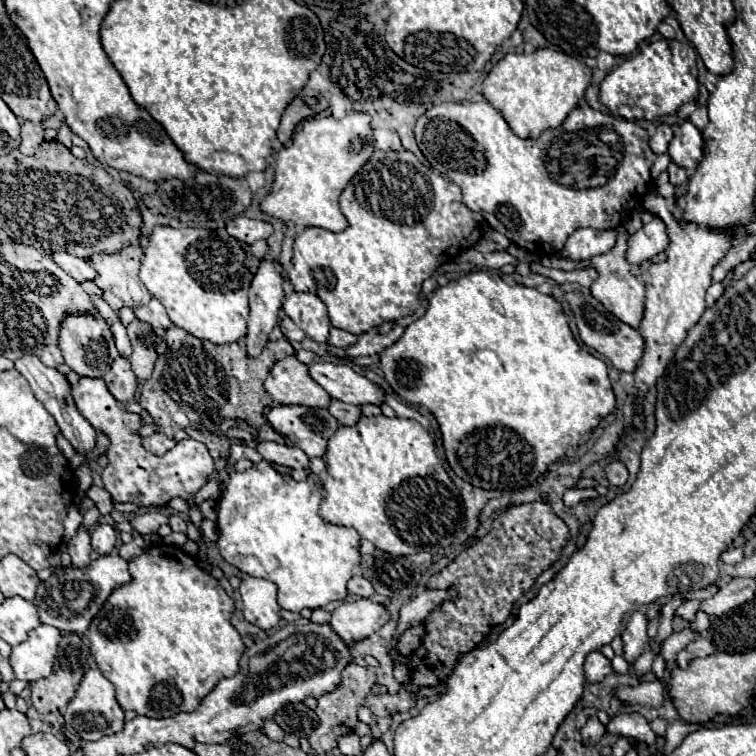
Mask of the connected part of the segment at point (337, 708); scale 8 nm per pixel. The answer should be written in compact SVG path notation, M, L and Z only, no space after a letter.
M352 662L352 664L348 664L342 670L342 680L336 686L336 690L332 690L332 692L328 692L328 694L318 698L318 706L314 708L314 712L316 712L318 720L320 720L320 724L308 736L308 742L316 752L330 752L330 750L334 750L336 748L336 738L352 732L352 728L358 722L356 710L358 710L358 706L364 704L364 698L370 694L372 686L374 686L374 672Z

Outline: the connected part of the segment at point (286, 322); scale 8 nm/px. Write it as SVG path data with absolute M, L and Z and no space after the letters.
M288 316L280 320L280 330L282 330L282 334L284 334L290 342L300 342L300 340L306 336Z

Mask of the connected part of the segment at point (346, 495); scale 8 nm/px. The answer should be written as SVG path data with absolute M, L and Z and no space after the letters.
M384 414L380 416L360 416L360 420L354 424L354 426L338 426L336 434L328 440L328 450L326 450L326 480L324 480L324 490L326 490L326 498L322 500L320 504L320 518L330 522L330 524L340 524L340 526L350 526L354 528L364 540L370 540L376 548L392 554L392 556L410 556L410 554L416 554L416 552L430 552L430 554L438 554L438 552L444 552L456 538L456 534L460 530L464 530L464 502L462 502L462 496L458 492L458 488L454 486L452 478L448 476L448 472L444 470L440 458L436 456L436 450L434 450L434 440L432 436L416 422L416 420L406 420L406 418L386 418Z

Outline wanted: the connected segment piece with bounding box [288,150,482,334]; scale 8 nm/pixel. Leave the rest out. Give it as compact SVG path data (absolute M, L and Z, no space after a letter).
M374 150L372 158L342 191L339 204L342 214L348 218L348 228L336 234L318 227L304 228L294 242L288 280L296 292L318 294L328 306L332 326L350 334L362 334L384 322L394 322L414 314L420 306L418 298L424 280L432 278L444 260L456 260L460 252L472 248L482 238L472 210L462 202L460 188L454 182L446 182L440 174L434 174L406 150Z

